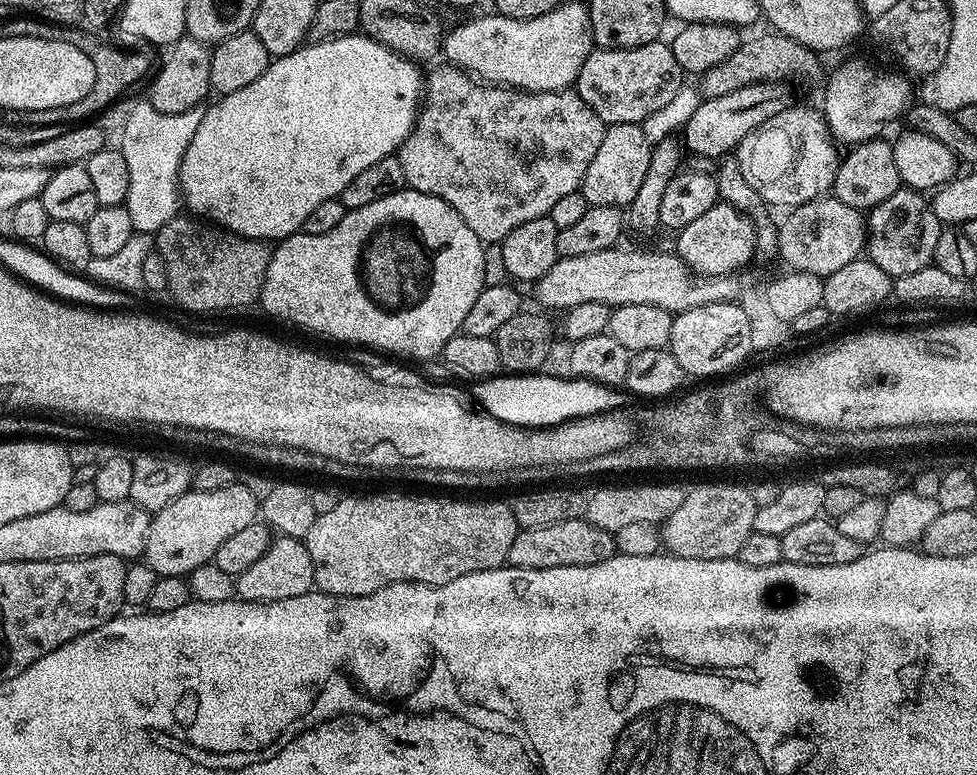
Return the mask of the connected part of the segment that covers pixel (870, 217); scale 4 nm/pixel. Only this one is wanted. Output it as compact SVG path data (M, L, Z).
M904 186L867 213L867 259L893 276L893 279L932 264L942 225L934 214L931 203L921 196L923 195L919 191Z

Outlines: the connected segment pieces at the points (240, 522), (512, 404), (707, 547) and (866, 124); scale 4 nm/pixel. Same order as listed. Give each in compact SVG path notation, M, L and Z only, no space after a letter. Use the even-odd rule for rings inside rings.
M243 482L226 486L222 490L197 492L189 490L170 506L152 516L152 526L144 547L143 559L156 571L157 577L187 577L198 566L215 561L218 546L238 530L257 523L258 496Z
M497 374L487 380L475 381L470 392L475 403L489 416L523 428L549 428L551 424L561 424L574 418L623 409L625 393L619 387L595 384L593 380L563 380L560 376L544 375Z
M700 484L693 492L687 491L682 506L665 520L662 530L666 548L671 555L691 560L731 560L739 557L744 543L756 526L756 503L751 491L740 484Z
M848 60L832 72L824 88L822 115L833 141L844 146L874 140L891 120L898 120L909 107L908 86L898 76L876 76L868 64L860 60Z

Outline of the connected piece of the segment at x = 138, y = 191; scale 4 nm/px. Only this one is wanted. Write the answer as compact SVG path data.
M144 102L134 105L132 113L125 118L124 133L120 136L118 147L126 158L127 169L130 170L126 207L133 233L155 234L181 211L182 158L186 154L186 146L190 146L190 138L194 138L194 130L198 130L198 122L202 122L203 117L204 108L200 106L185 112L168 114L158 110L150 102Z

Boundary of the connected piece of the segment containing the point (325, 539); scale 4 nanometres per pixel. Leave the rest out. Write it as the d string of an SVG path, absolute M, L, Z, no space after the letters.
M392 492L389 496L348 496L345 500L344 497L337 499L334 510L317 516L314 526L310 526L306 543L314 566L315 587L319 591L331 596L365 596L391 584L445 584L454 582L454 578L462 578L466 574L505 567L517 531L516 519L507 503L499 504L496 500L484 500L481 504L471 504L468 500L443 500L440 496L403 496L400 492Z

